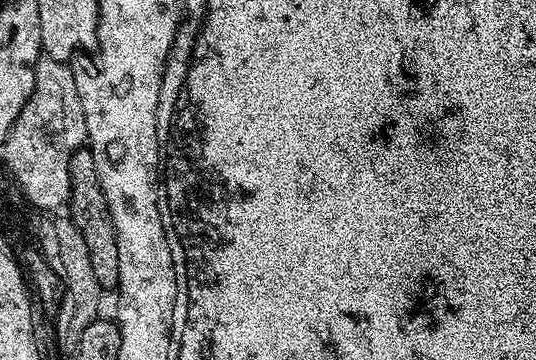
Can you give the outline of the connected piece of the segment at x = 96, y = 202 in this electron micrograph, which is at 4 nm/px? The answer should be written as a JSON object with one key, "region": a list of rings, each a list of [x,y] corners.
{"region":[[[90,147],[78,148],[71,155],[69,178],[71,179],[69,215],[72,222],[77,226],[77,230],[81,230],[81,238],[85,238],[85,246],[89,246],[89,259],[93,265],[93,274],[97,277],[100,288],[104,290],[118,289],[117,234],[113,226],[113,218],[109,214],[109,206],[105,202],[105,194],[101,190],[101,178],[97,174],[97,162],[93,162]]]}

